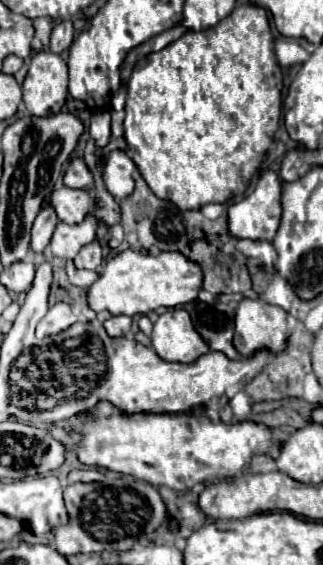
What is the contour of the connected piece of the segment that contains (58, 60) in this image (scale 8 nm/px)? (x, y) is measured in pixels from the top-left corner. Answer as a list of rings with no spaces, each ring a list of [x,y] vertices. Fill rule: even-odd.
[[[36,52],[30,62],[30,70],[22,84],[24,104],[34,116],[52,116],[62,110],[68,96],[68,66],[60,54]]]

